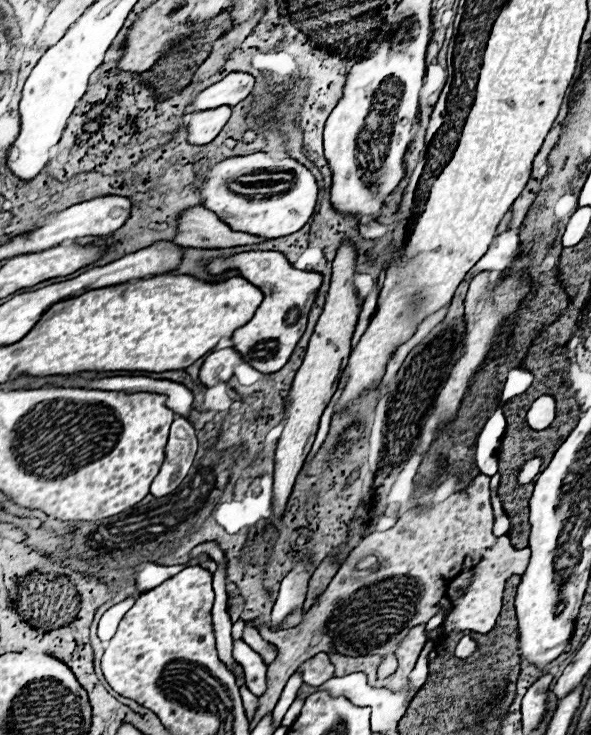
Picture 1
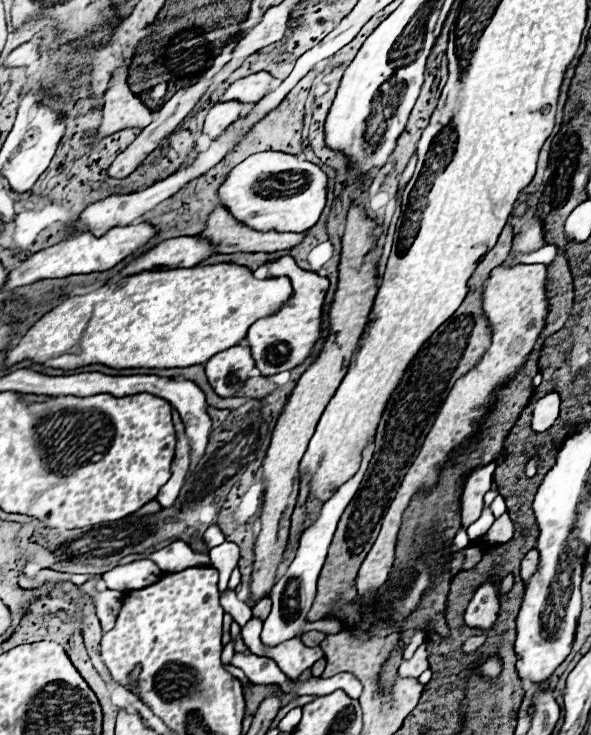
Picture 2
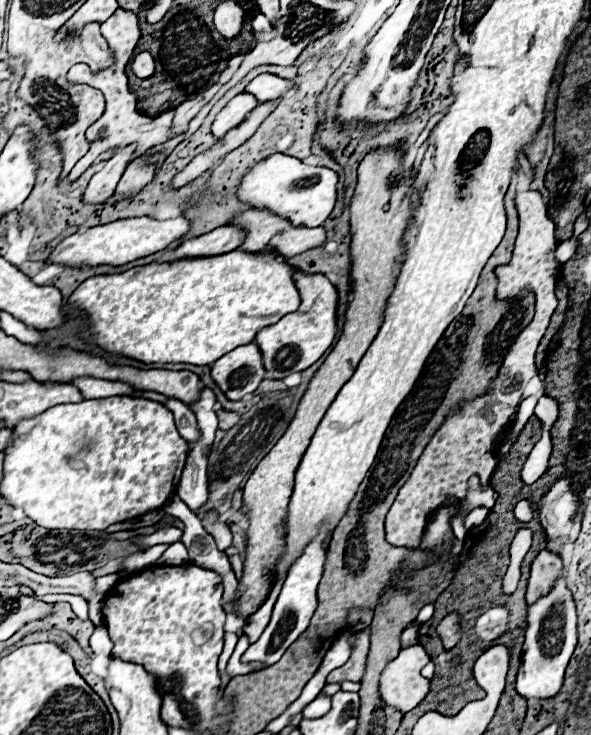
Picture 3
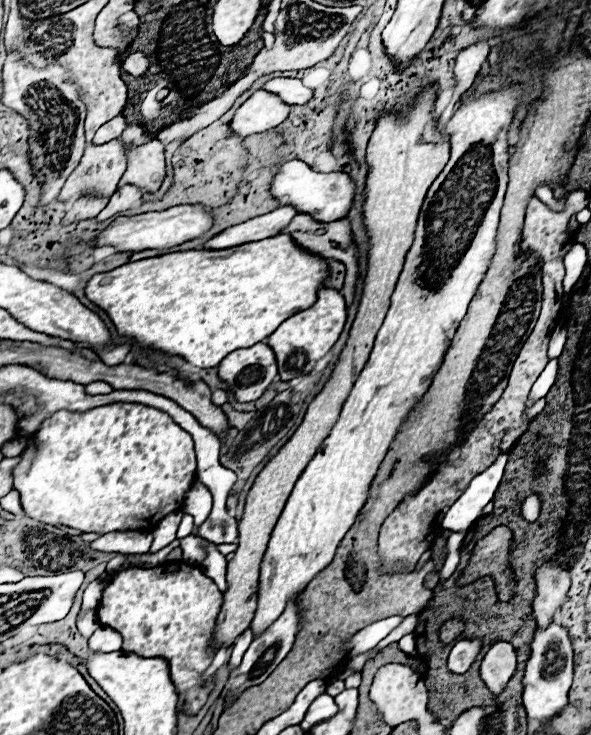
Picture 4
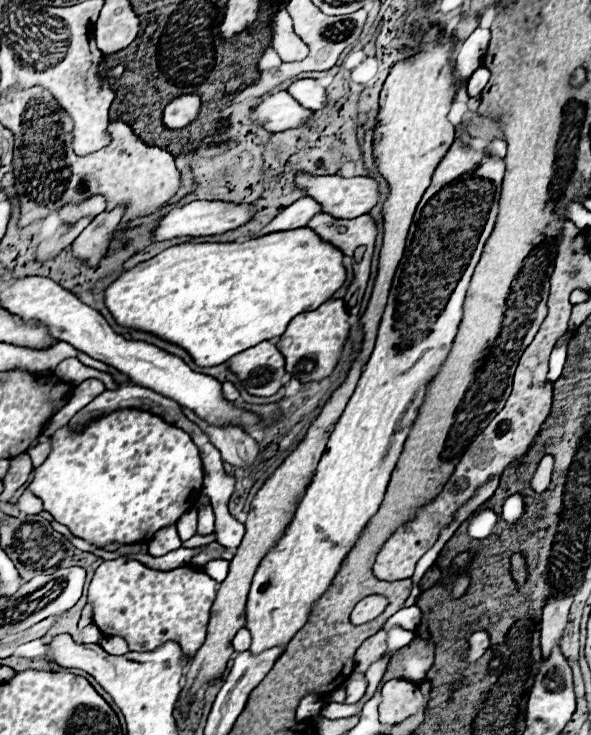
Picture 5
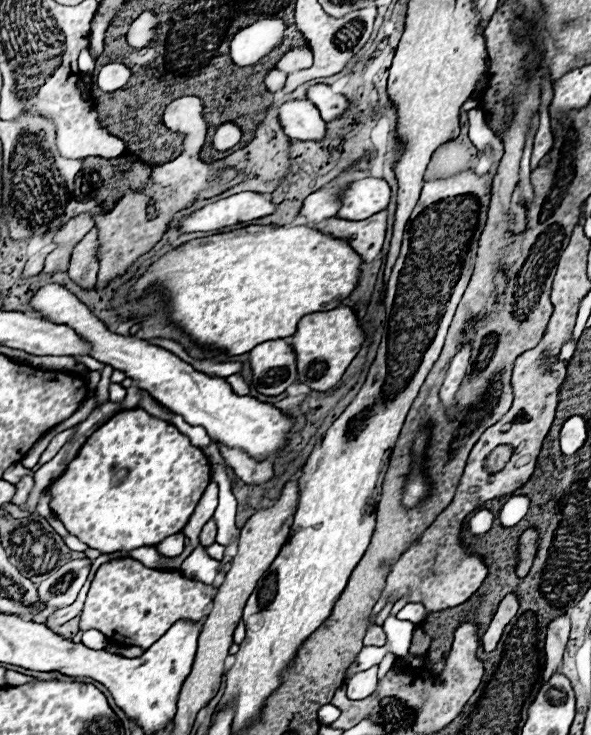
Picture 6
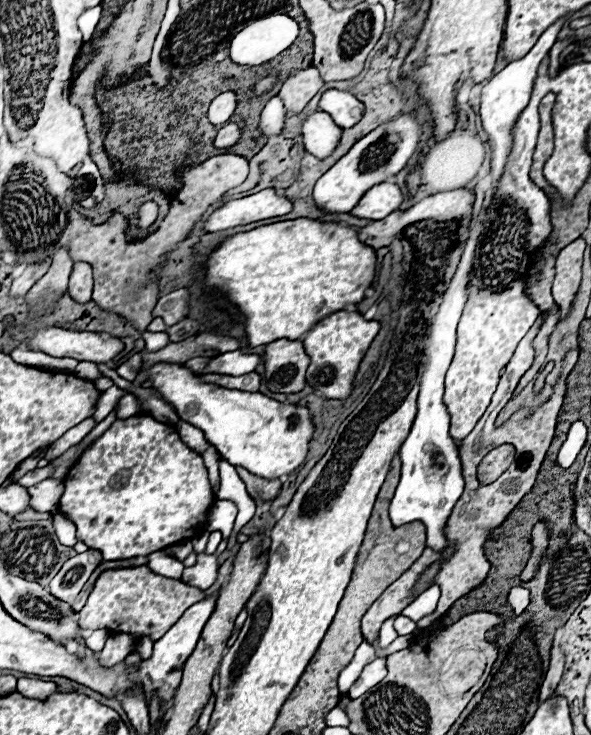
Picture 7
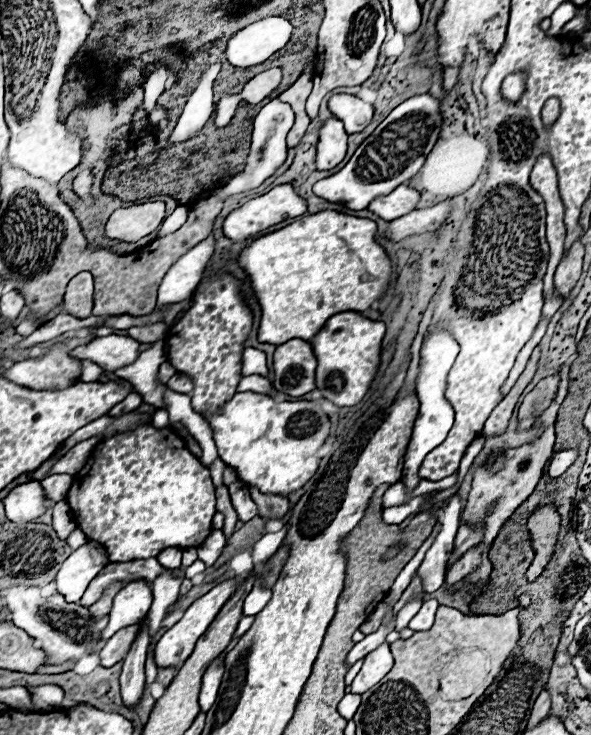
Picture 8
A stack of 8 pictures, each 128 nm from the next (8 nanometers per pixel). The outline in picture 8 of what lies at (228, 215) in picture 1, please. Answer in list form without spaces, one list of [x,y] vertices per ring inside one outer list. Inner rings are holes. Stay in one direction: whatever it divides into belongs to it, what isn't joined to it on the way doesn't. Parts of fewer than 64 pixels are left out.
[[[402,184],[394,192],[390,192],[386,198],[376,198],[368,206],[368,210],[378,214],[382,220],[390,222],[390,220],[396,220],[396,218],[416,210],[418,202],[420,202],[420,192]]]

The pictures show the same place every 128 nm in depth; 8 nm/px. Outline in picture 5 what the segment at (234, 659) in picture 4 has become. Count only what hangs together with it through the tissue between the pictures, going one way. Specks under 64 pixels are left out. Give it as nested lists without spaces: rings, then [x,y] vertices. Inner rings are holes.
[[[242,628],[234,636],[234,650],[242,652],[242,650],[248,650],[248,648],[250,648],[250,632],[246,628]]]

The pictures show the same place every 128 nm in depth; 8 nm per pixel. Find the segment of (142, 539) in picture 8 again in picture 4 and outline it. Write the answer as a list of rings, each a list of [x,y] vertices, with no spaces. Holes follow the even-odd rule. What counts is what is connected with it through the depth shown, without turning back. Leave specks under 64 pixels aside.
[[[116,402],[116,404],[106,404],[106,406],[98,406],[86,412],[68,412],[68,410],[60,410],[56,414],[52,414],[50,418],[46,418],[46,422],[42,422],[40,430],[34,432],[32,442],[26,446],[26,450],[20,456],[20,464],[14,468],[14,490],[20,492],[20,502],[24,512],[34,518],[40,520],[44,524],[64,524],[70,526],[74,530],[80,532],[90,532],[90,534],[108,534],[108,532],[128,532],[128,530],[152,530],[162,518],[166,518],[172,512],[178,512],[182,508],[182,502],[186,498],[186,492],[192,488],[194,478],[196,478],[196,454],[194,454],[194,442],[190,438],[190,434],[186,434],[178,424],[174,424],[174,420],[150,406],[144,404],[128,404],[128,402]]]

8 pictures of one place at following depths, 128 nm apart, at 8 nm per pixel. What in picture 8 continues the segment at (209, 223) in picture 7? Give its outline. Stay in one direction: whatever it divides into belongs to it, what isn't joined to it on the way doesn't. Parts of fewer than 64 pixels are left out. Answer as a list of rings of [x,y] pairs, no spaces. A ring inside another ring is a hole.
[[[280,184],[280,186],[274,186],[268,194],[262,194],[250,202],[246,202],[242,208],[234,210],[224,220],[224,234],[236,242],[242,242],[242,240],[248,240],[248,238],[254,238],[254,236],[266,232],[268,228],[272,228],[288,218],[296,218],[296,216],[306,214],[306,208],[308,208],[306,200],[298,196],[298,192],[292,184]]]

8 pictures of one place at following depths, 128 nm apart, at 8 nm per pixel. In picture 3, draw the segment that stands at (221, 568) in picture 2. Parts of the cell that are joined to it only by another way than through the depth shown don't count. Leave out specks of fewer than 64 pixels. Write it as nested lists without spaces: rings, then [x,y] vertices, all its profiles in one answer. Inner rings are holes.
[[[208,510],[208,514],[202,518],[202,526],[214,536],[220,550],[226,550],[232,544],[232,532],[226,526],[226,522],[220,520],[216,510]]]

